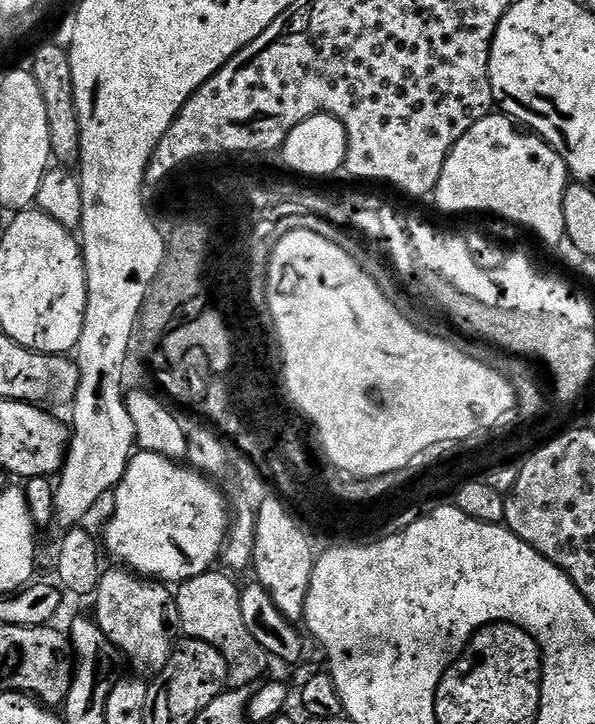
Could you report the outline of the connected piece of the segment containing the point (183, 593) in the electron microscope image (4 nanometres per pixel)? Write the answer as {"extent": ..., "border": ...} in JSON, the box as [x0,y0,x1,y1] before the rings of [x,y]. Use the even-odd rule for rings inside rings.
{"extent":[175,571,270,688],"border":[[[216,571],[198,574],[175,589],[180,631],[187,639],[201,640],[214,646],[224,659],[227,683],[233,688],[248,688],[261,679],[259,676],[270,665],[270,657],[258,642],[254,642],[250,630],[246,630],[246,622],[242,622],[241,585],[235,584],[227,571]]]}

